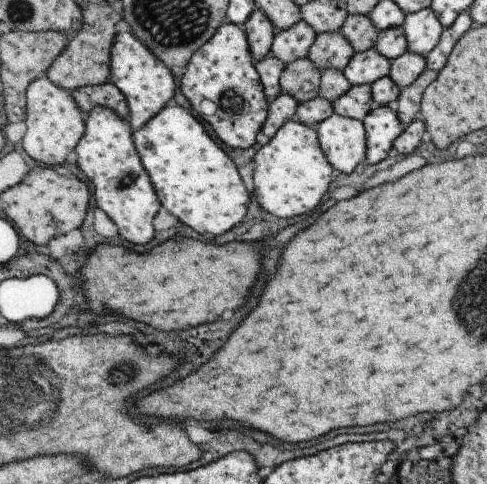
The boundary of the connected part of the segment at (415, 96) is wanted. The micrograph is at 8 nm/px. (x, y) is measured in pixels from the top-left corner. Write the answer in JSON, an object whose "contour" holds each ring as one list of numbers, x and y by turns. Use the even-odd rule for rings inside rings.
{"contour":[[425,68,414,82,399,90,399,95,391,106,397,114,401,130,405,129,410,121,418,117,422,93,436,77,437,71]]}

